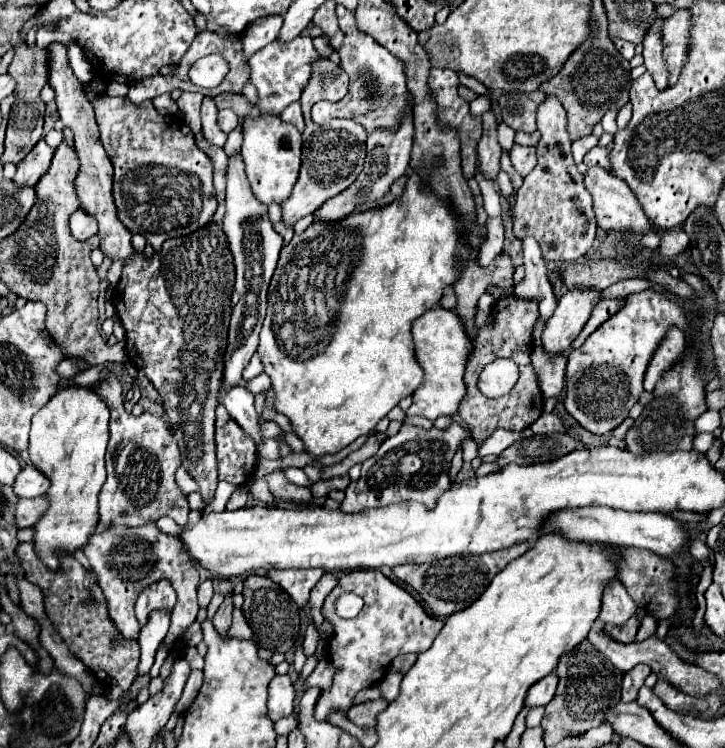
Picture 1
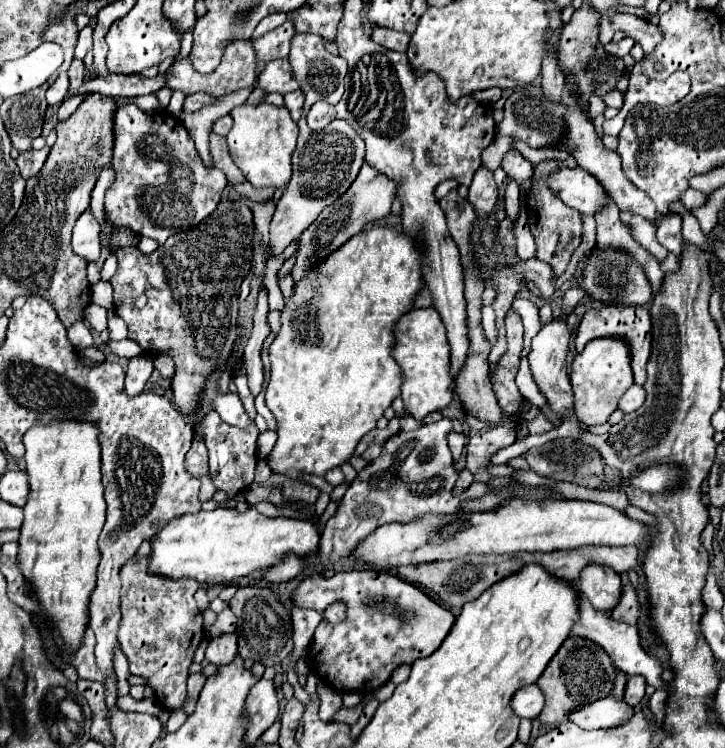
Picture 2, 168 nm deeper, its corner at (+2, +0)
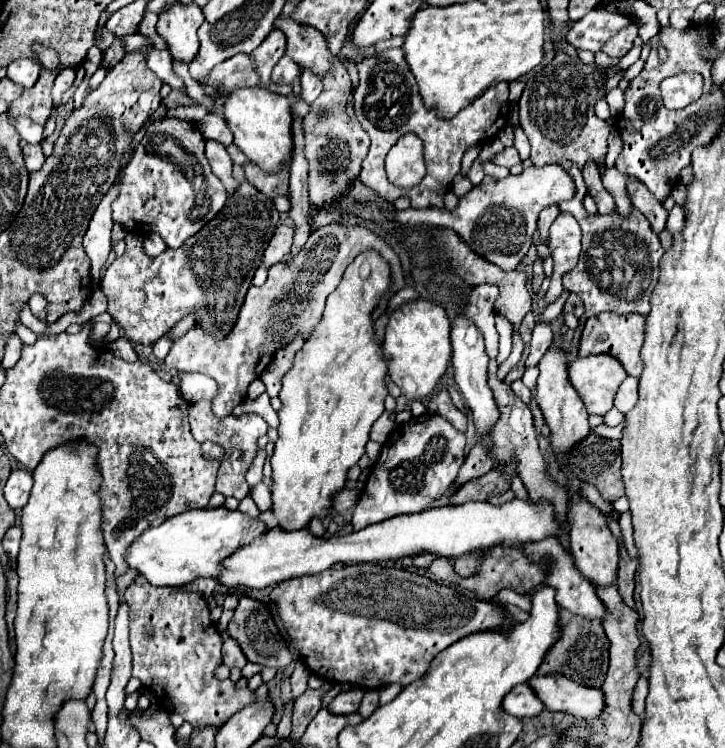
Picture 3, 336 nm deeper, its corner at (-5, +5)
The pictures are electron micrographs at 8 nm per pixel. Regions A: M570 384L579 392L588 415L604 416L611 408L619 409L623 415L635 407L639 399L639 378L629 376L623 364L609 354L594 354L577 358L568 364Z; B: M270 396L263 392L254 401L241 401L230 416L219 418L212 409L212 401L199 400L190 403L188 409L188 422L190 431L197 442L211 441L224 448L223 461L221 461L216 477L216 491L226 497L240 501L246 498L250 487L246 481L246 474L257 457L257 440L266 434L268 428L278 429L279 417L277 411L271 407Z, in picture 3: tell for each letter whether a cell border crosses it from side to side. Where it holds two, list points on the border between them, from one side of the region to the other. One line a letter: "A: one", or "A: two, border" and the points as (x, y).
A: two, border (627, 374), (618, 386), (613, 399), (614, 405)
B: two, border (232, 413), (236, 415), (244, 412), (257, 413), (270, 427)

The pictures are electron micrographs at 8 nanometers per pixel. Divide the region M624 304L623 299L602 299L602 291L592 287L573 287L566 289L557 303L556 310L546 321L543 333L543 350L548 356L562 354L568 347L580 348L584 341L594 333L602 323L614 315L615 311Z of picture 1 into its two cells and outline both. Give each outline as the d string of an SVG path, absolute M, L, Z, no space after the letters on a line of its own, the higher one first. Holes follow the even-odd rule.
M592 287L566 289L556 310L546 321L543 333L543 350L548 356L562 354L582 331L594 307L602 299L602 291Z
M601 299L596 307L594 307L582 331L580 331L576 339L572 341L571 347L574 349L580 348L589 335L594 333L602 323L606 322L606 320L611 317L611 315L614 315L614 312L618 311L618 308L623 304L623 299Z

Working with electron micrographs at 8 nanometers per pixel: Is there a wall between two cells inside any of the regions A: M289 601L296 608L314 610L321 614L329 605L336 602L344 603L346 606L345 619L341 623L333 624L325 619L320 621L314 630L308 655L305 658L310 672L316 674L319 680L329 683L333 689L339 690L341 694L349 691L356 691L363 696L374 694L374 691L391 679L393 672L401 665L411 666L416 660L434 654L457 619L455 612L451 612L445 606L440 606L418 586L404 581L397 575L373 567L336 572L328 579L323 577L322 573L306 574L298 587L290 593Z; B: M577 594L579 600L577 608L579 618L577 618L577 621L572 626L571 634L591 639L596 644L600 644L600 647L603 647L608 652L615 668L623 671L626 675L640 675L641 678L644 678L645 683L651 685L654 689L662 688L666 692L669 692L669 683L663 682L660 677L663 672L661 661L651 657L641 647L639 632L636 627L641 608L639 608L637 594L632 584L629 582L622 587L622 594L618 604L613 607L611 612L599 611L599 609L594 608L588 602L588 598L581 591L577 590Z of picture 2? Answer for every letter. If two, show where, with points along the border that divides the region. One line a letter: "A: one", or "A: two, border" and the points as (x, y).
A: one
B: two, border (611, 612), (610, 615), (616, 620), (635, 625)

